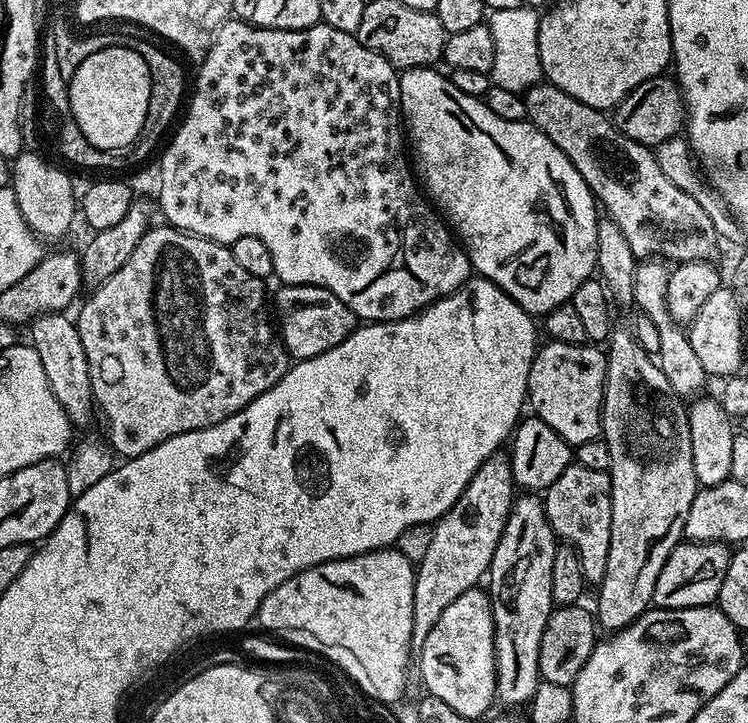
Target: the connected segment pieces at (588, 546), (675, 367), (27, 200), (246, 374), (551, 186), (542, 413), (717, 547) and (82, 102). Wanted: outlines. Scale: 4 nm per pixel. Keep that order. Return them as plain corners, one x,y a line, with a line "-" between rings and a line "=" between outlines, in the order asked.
571,463
543,493
546,518
552,531
565,544
576,549
585,581
599,585
606,574
606,558
610,554
610,514
612,513
612,479
607,472
590,470
=
644,258
637,263
634,270
634,298
633,305
638,309
639,315
650,318
658,330
658,350
655,359
658,361
662,374
666,374
666,382
674,390
674,394
681,398
696,398
701,395
704,383
710,380
708,373
702,370
702,362
698,354
694,354
694,346
690,346
688,333
681,325
670,318
670,312
666,306
666,282
670,268
663,259
=
21,150
11,161
10,187
32,233
49,242
62,239
71,230
72,219
78,216
78,192
72,189
71,178
42,155
39,151
=
163,226
164,228
149,227
148,233
134,246
134,254
126,258
126,262
102,286
91,289
87,293
88,301
79,305
80,313
75,313
74,319
78,338
82,338
82,350
86,350
86,366
90,366
90,386
96,399
99,415
104,415
104,424
108,427
107,443
111,451
120,458
131,458
146,454
154,446
166,442
166,438
174,438
183,432
205,429
219,424
230,418
236,412
242,411
254,398
266,394
282,379
290,367
290,355
284,347
284,341
278,335
277,329
268,321
270,304
264,301
265,281
254,278
247,270
242,270
238,262
234,262
231,247
207,240
201,236
191,236
189,232
181,232
178,228
=
429,66
405,68
399,73
400,114
407,139
410,141
410,156
414,161
415,175
426,193
427,199
435,205
439,215
447,221
464,251
468,253
468,260
473,269
483,279
494,282
506,295
514,298
514,302
518,302
518,306
522,306
522,310
531,312
533,317
543,317
544,313
554,310
554,306
569,303
574,290
578,290
578,286
582,286
582,282
589,280
597,271
598,201
586,186
582,174
578,174
578,170
574,170
570,158
566,158
566,154
562,154
562,150
558,150
558,146
554,146
554,142
550,142
550,138
546,138
546,134
539,132
527,119
498,118
498,114
494,114
494,110
487,108
481,97
462,94
462,90
458,90
458,86
454,86
454,82
445,73
443,76
442,73
435,72
436,70
435,67
=
544,342
536,349
536,357
530,366
528,375
527,403
531,411
550,430
554,430
567,444
577,445
590,442
601,435
600,415
604,409
604,383
606,382
606,362
608,357
603,347
592,342
567,344
566,342
=
723,542
677,544
670,558
666,558
666,566
662,566
662,574
658,574
658,582
654,582
653,605
658,608
706,608
715,605
720,595
722,578
726,578
729,555
729,545
=
103,48
98,54
90,54
78,70
74,70
71,80
67,81
68,104
72,107
71,119
81,128
82,134
95,147
102,151
113,152
127,150
140,139
140,131
146,122
146,106
150,106
150,70
142,62
142,54
133,48

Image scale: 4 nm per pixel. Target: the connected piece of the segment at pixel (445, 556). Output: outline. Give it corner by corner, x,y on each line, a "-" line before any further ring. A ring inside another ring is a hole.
497,454
478,466
458,502
454,502
447,514
436,521
430,547
416,568
414,626
410,634
413,654
419,654
422,646
426,646
430,630
434,630
438,618
442,618
442,610
446,610
458,594
466,594
466,590
477,587
485,579
498,538
508,521
508,513
512,511
513,499
512,461
507,455

